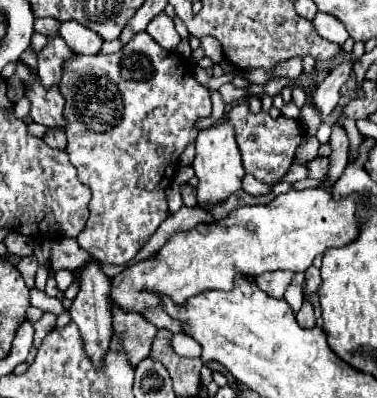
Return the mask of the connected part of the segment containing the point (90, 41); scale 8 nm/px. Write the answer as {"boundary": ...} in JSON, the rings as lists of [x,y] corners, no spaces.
{"boundary":[[[66,21],[60,25],[60,31],[58,35],[70,45],[70,49],[78,55],[96,55],[100,51],[100,45],[102,45],[102,39],[92,33],[90,29],[82,27],[80,23],[76,21]]]}

